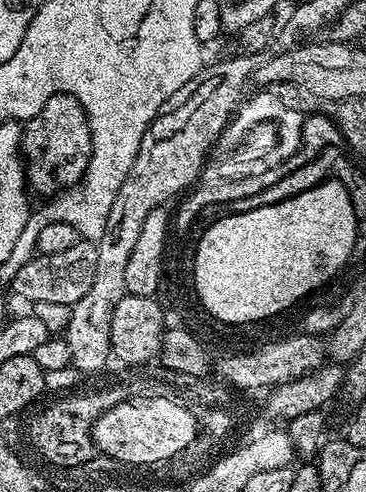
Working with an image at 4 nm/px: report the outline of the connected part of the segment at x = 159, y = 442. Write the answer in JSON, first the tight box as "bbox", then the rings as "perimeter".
{"bbox":[93,395,198,466],"perimeter":[[[168,395],[136,396],[108,408],[93,423],[93,442],[98,453],[115,458],[118,465],[148,466],[189,447],[198,432],[197,417]]]}

